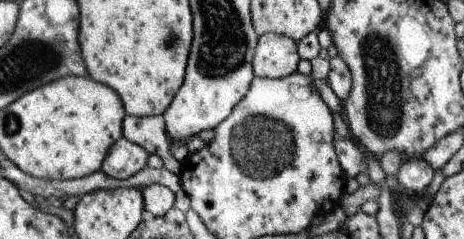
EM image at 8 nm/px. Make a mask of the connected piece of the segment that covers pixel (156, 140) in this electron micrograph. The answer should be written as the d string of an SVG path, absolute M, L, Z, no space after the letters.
M125 115L122 119L122 136L130 142L139 144L147 153L156 154L171 173L178 174L180 162L169 155L169 141L162 116L138 118Z

